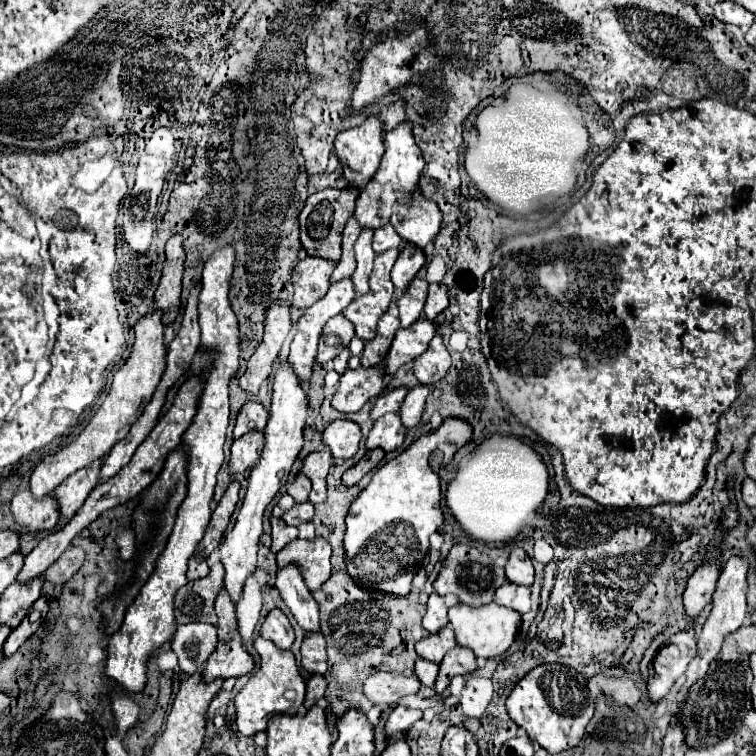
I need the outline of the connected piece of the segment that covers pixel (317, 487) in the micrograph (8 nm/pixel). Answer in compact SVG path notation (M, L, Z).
M328 450L312 452L304 458L300 472L312 482L312 490L310 490L312 504L326 502L326 476L330 470L330 462L332 462L332 454Z

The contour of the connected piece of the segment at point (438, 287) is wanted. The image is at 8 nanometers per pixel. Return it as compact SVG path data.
M430 284L430 290L428 290L428 300L426 300L426 306L424 306L424 314L426 318L434 320L440 312L444 312L448 308L448 288L446 284Z

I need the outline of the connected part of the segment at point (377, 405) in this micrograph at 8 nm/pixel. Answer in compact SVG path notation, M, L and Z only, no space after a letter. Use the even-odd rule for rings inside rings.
M396 388L396 390L390 390L382 396L378 396L378 400L374 402L374 408L370 412L370 420L376 422L380 416L384 416L388 412L398 412L406 394L408 394L406 388Z

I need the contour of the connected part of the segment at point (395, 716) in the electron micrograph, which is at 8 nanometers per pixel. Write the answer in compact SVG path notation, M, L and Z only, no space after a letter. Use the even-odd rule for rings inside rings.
M396 706L392 710L392 714L388 716L386 722L386 732L388 736L396 736L396 734L404 734L406 730L412 728L412 724L416 720L422 718L422 710L414 710L414 708L406 708L406 706Z

